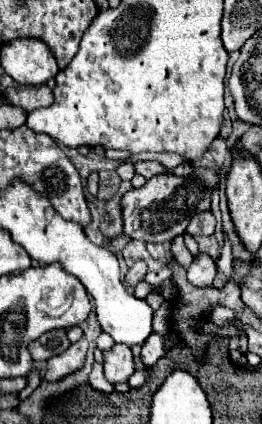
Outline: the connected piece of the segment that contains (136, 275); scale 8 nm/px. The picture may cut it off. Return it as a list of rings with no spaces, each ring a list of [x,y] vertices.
[[[136,260],[136,262],[134,262],[134,266],[132,266],[132,268],[128,268],[128,272],[126,272],[124,280],[126,280],[130,286],[136,286],[138,282],[142,282],[142,280],[144,280],[144,274],[146,274],[146,272],[148,272],[146,262],[144,262],[144,260]]]

